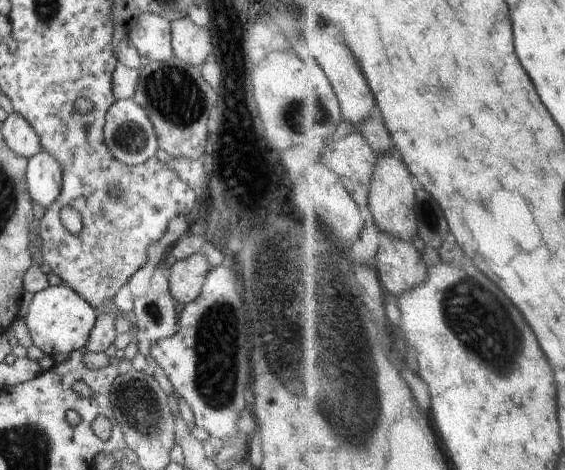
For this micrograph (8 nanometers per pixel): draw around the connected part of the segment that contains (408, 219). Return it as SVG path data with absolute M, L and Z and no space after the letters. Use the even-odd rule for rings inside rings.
M397 151L396 154L380 155L374 172L369 205L380 231L412 242L414 235L418 234L419 231L416 206L417 197L414 183L412 183L412 173L406 167L406 162L400 157L400 153Z

